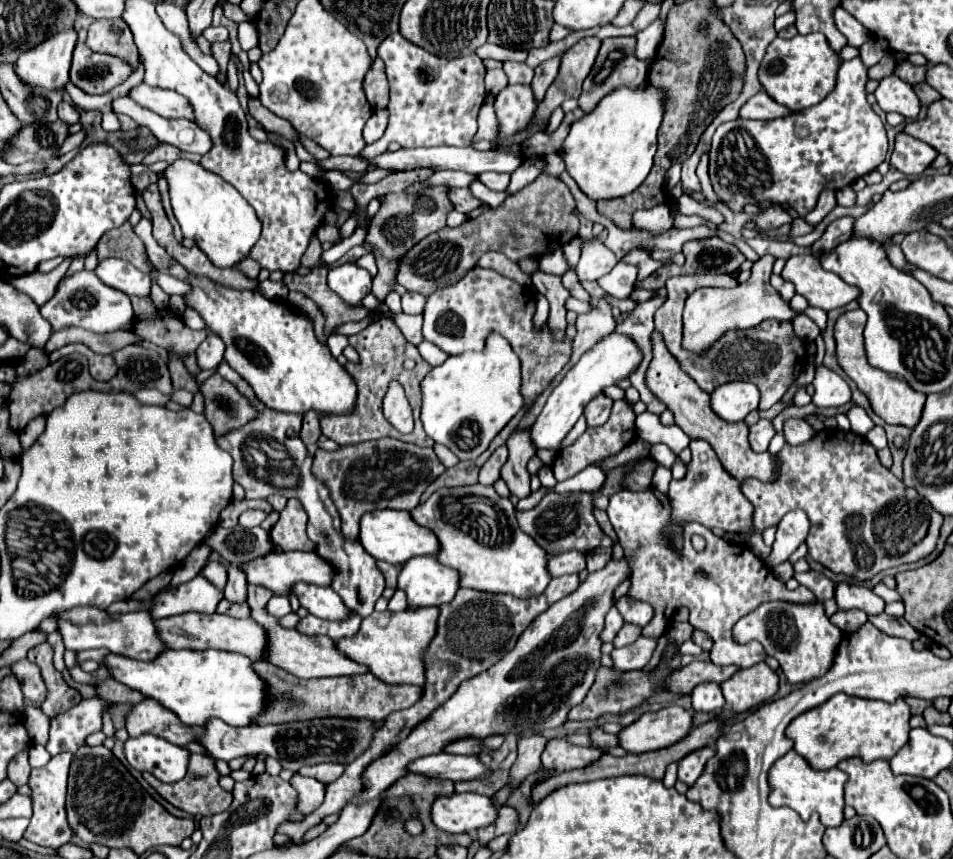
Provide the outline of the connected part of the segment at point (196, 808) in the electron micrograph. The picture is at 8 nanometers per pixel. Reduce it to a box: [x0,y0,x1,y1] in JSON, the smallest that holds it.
[144,753,232,815]

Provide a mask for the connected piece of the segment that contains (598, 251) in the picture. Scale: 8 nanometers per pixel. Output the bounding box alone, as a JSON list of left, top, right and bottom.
[576,241,618,281]

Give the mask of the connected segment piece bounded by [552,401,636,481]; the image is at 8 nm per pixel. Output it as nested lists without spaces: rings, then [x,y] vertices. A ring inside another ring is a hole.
[[[616,401],[614,407],[612,407],[612,415],[610,419],[600,425],[600,427],[588,427],[572,445],[564,447],[556,459],[554,459],[554,465],[552,465],[552,471],[554,471],[554,477],[558,481],[564,481],[568,477],[574,477],[576,473],[580,473],[582,469],[586,469],[590,463],[598,461],[598,459],[604,459],[604,457],[610,457],[610,455],[616,455],[618,451],[622,451],[628,443],[632,443],[636,439],[636,427],[634,427],[634,419],[636,419],[636,413],[632,411],[632,407],[626,403],[626,401]]]

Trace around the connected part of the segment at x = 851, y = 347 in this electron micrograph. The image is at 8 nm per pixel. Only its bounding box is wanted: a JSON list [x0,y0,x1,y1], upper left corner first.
[834,309,926,429]

